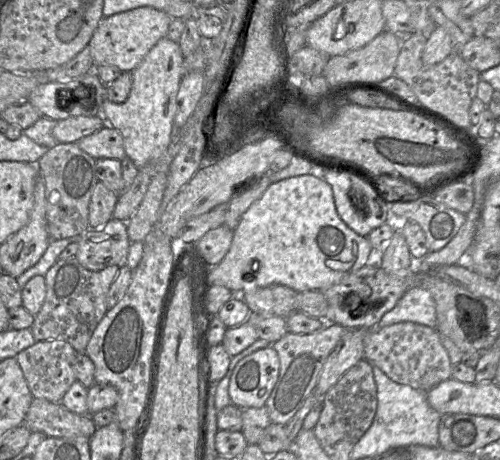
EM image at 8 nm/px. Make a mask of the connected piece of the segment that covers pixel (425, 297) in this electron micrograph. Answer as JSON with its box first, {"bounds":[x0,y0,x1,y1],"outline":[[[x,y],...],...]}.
{"bounds":[376,287,436,329],"outline":[[[421,287],[410,288],[394,308],[383,315],[376,328],[399,322],[414,322],[436,329],[436,303],[431,293]]]}

